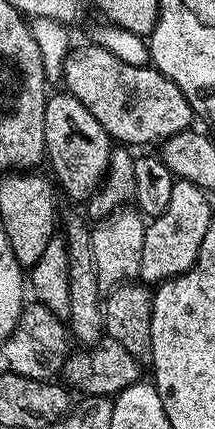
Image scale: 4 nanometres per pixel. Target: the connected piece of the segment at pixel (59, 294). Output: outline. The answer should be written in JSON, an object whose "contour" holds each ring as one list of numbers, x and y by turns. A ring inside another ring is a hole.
{"contour":[[59,237,53,238,45,247,39,258,32,262,32,269,29,269,29,285,33,287,32,296,49,307,53,315,57,315,62,321,69,321,69,333,72,338,80,341,80,346,90,347,99,340,105,329,105,313,95,301,91,301,91,293,87,289,75,289,71,293,71,268,69,264,68,248,66,242],[72,299,72,303,70,303],[71,305,75,310,71,313]]}

